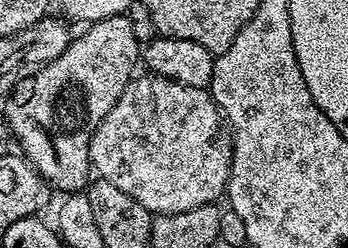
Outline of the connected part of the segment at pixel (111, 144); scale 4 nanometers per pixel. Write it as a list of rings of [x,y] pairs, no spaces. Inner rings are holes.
[[[138,74],[130,79],[129,84],[123,89],[119,101],[115,101],[111,113],[107,113],[107,117],[103,117],[99,129],[95,129],[89,146],[89,162],[92,170],[100,178],[111,181],[111,185],[123,189],[123,193],[127,193],[127,197],[135,197],[135,201],[139,201],[139,205],[143,205],[148,211],[152,211],[154,216],[187,213],[187,209],[195,209],[199,205],[207,205],[208,203],[217,203],[220,200],[220,195],[222,198],[226,194],[229,182],[229,165],[233,161],[233,140],[226,124],[223,122],[220,107],[206,88],[176,83],[162,75],[144,74]]]

